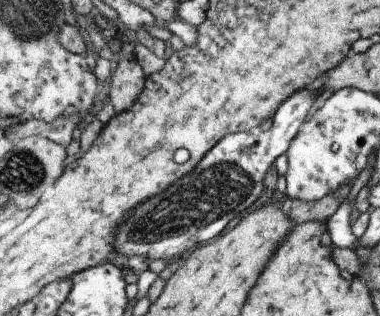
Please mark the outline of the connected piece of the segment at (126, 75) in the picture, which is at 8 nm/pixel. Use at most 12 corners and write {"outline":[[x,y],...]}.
{"outline":[[135,57],[118,60],[105,87],[117,114],[127,111],[147,77]]}

